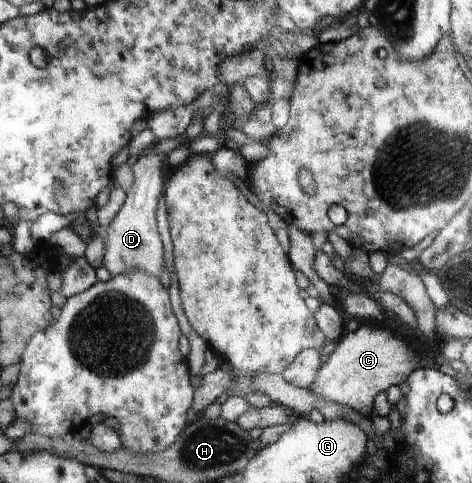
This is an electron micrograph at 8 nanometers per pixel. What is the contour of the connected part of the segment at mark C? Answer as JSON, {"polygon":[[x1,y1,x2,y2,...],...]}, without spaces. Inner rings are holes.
{"polygon":[[364,323,357,331,344,335,344,338,337,343,336,349,326,356,324,366,320,367,320,372,315,382,311,384,310,391,328,402,346,405,368,417,370,411,372,411,374,397,380,391,386,392,390,385,403,387,408,375,418,367,418,361,414,361,412,355,410,355,410,349,408,349,410,343,406,345,406,342,408,342,406,339,402,341,400,337,394,337,394,334,396,334,394,331,390,333,390,329,386,331,386,329,378,329,378,325]]}

